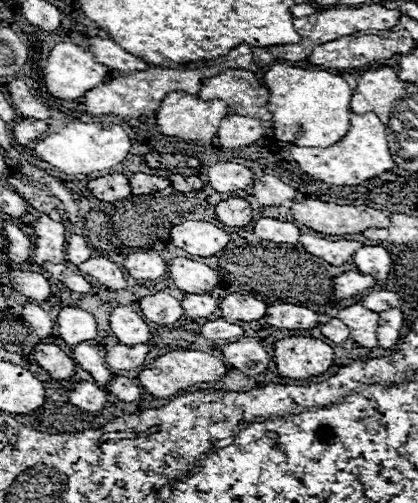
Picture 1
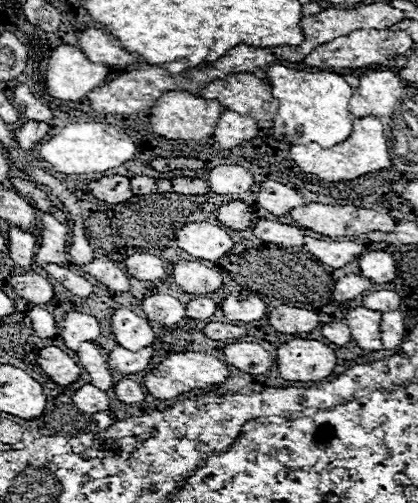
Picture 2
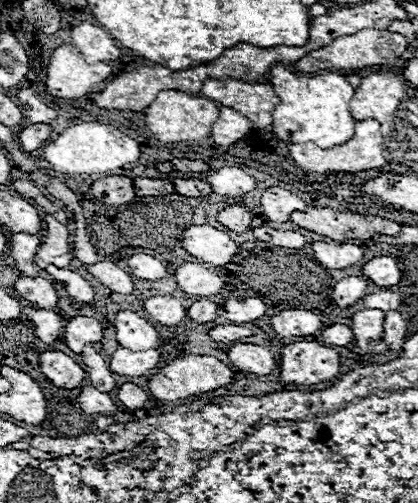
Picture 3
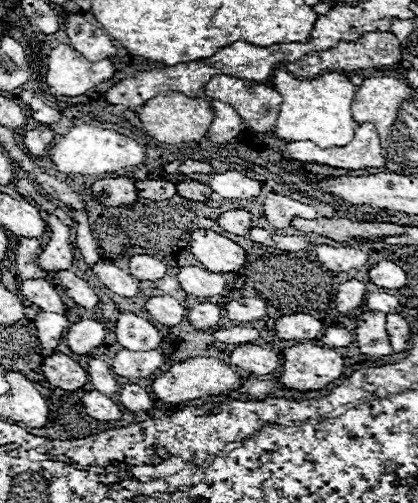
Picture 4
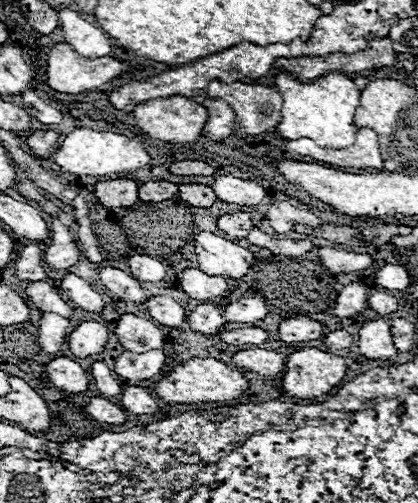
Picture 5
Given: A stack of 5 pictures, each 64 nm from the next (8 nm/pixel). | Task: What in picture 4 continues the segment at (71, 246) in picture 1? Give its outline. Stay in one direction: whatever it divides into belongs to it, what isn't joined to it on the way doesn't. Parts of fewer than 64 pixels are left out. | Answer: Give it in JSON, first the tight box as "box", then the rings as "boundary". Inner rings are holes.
{"box":[73,210,102,265],"boundary":[[[77,210],[73,212],[73,220],[78,223],[76,245],[80,250],[84,262],[94,265],[99,262],[102,257],[100,254],[100,248],[98,244],[96,244],[96,238],[94,238],[90,229],[88,217],[84,211]],[[75,212],[77,212],[77,214]]]}

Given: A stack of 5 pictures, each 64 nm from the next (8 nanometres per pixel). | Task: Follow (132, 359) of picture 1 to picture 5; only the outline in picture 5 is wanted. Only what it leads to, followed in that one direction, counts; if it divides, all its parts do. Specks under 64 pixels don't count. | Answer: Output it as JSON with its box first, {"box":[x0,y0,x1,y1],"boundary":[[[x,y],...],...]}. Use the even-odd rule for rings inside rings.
{"box":[114,350,166,382],"boundary":[[[124,350],[114,362],[114,372],[130,382],[148,380],[160,372],[160,368],[164,366],[164,360],[166,358],[162,350],[152,350],[144,354],[134,354],[134,352]]]}

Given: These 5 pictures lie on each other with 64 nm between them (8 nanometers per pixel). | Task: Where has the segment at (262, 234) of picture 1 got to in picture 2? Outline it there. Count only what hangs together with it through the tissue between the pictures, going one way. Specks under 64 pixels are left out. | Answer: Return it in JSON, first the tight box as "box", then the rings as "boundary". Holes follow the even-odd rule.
{"box":[254,220,304,246],"boundary":[[[258,220],[254,224],[254,236],[264,242],[272,242],[280,246],[302,246],[302,240],[304,240],[304,234],[300,232],[300,228],[274,222],[274,220]]]}

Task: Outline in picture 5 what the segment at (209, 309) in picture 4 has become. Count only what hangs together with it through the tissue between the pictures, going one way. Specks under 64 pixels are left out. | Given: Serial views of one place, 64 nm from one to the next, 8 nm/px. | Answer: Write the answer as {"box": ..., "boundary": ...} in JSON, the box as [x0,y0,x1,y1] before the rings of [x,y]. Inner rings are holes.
{"box":[188,304,224,334],"boundary":[[[200,304],[188,314],[188,324],[202,334],[220,334],[224,328],[224,314],[214,304]]]}

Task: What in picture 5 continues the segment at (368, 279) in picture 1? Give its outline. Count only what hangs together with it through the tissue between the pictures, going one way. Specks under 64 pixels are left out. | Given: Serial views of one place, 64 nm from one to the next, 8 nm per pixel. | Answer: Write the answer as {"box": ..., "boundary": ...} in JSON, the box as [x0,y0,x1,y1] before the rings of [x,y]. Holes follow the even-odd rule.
{"box":[332,282,368,318],"boundary":[[[350,282],[340,288],[336,296],[336,306],[332,312],[338,318],[352,318],[366,308],[368,304],[366,300],[368,300],[368,290],[358,282]]]}

